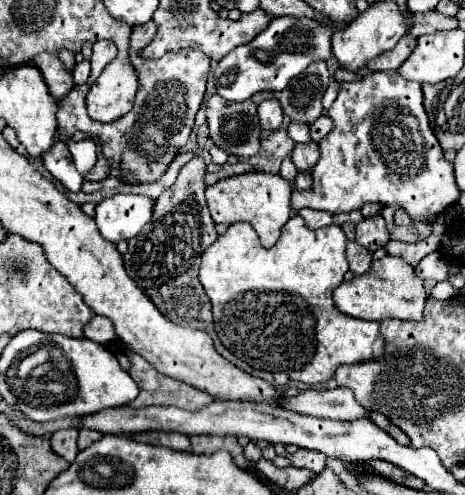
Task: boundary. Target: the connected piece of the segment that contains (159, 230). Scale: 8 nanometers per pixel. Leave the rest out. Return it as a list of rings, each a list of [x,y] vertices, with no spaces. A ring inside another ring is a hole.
[[[192,158],[182,168],[176,184],[164,190],[154,202],[154,218],[140,230],[138,238],[128,242],[124,268],[140,288],[160,288],[178,274],[198,274],[202,252],[218,238],[206,208],[204,170],[202,158]]]

